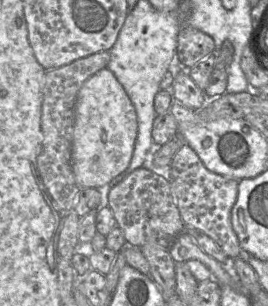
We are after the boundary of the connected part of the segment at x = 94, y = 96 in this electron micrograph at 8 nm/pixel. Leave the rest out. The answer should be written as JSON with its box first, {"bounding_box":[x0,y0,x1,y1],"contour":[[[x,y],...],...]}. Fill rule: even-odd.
{"bounding_box":[72,68,137,189],"contour":[[[108,68],[89,77],[78,92],[72,145],[72,170],[80,188],[106,189],[130,163],[137,137],[137,118],[123,86]]]}

